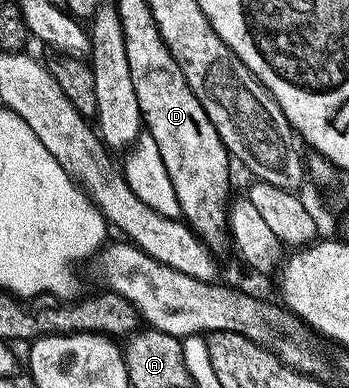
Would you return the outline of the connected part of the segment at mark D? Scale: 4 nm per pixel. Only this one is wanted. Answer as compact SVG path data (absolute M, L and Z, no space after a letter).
M160 38L147 41L147 45L127 46L129 68L143 112L143 123L168 168L186 224L212 253L222 255L233 245L227 199L231 193L231 157L214 119L203 106L206 105L204 98L192 89L165 39L159 41Z

